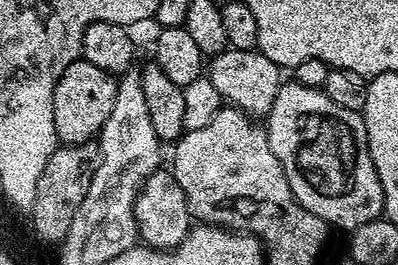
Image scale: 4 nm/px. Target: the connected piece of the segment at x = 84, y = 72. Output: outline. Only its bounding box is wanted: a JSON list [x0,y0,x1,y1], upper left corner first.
[54,57,117,145]

